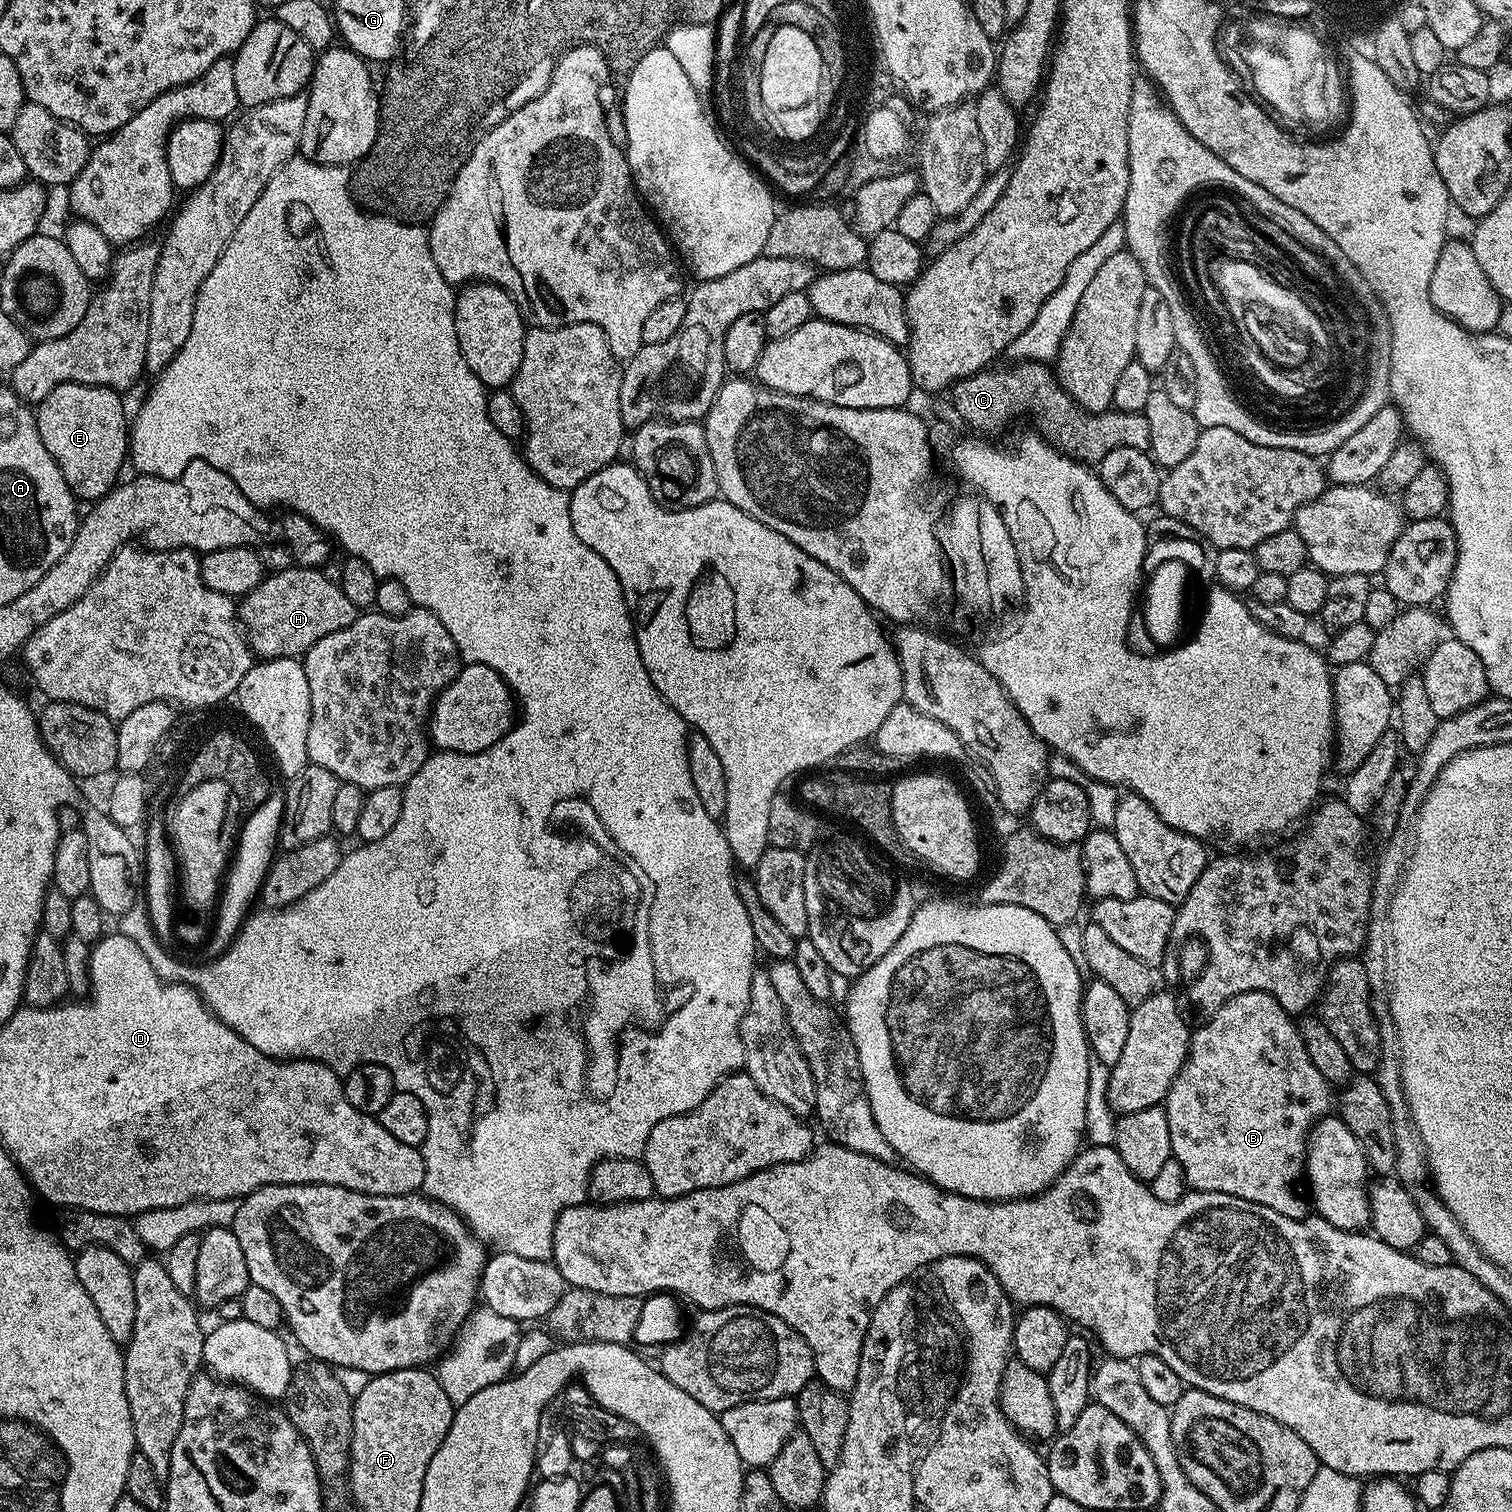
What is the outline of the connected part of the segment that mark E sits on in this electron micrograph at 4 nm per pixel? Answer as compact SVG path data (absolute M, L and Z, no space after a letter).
M63 384L35 405L38 434L42 434L42 446L50 450L50 458L58 462L62 478L70 486L77 501L101 500L116 487L121 479L120 471L129 459L128 438L130 416L124 413L121 393L113 388L99 388L89 384Z

